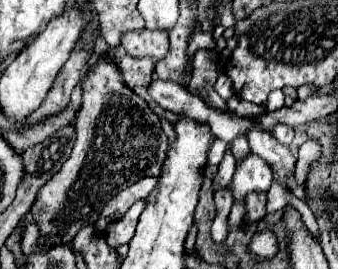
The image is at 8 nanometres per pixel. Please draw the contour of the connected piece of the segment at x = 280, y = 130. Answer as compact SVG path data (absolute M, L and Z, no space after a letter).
M276 124L274 130L272 130L272 134L274 134L274 138L278 142L282 142L282 144L288 146L292 142L292 138L294 138L294 128L288 126L288 124Z

